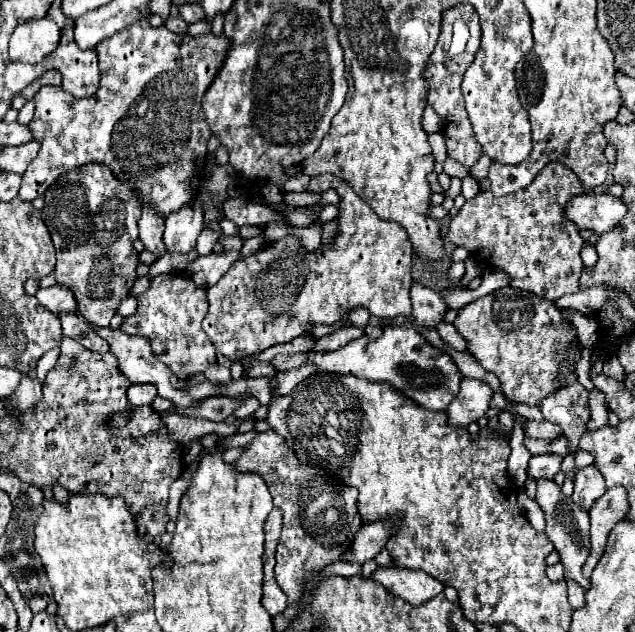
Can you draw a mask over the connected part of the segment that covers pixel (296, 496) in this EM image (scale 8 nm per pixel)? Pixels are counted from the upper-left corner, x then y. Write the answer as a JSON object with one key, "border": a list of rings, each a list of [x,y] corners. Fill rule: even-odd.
{"border":[[[274,430],[256,434],[232,468],[236,472],[258,472],[274,498],[274,506],[282,510],[284,528],[276,546],[274,572],[280,588],[288,596],[288,604],[296,604],[302,594],[302,580],[310,566],[310,556],[314,572],[320,572],[332,562],[340,562],[344,550],[350,550],[354,534],[362,528],[364,522],[356,506],[358,490],[352,486],[348,488],[336,478],[330,478],[330,474],[326,474],[322,468],[300,462],[288,442]]]}

